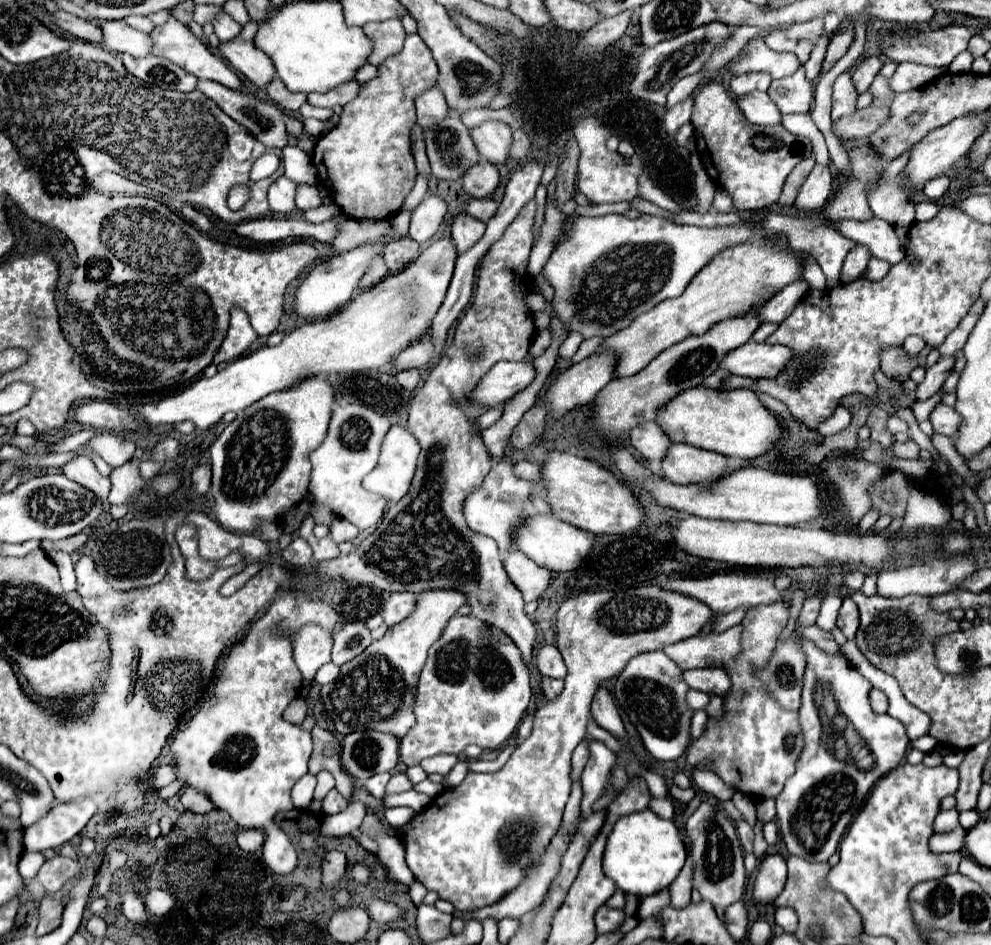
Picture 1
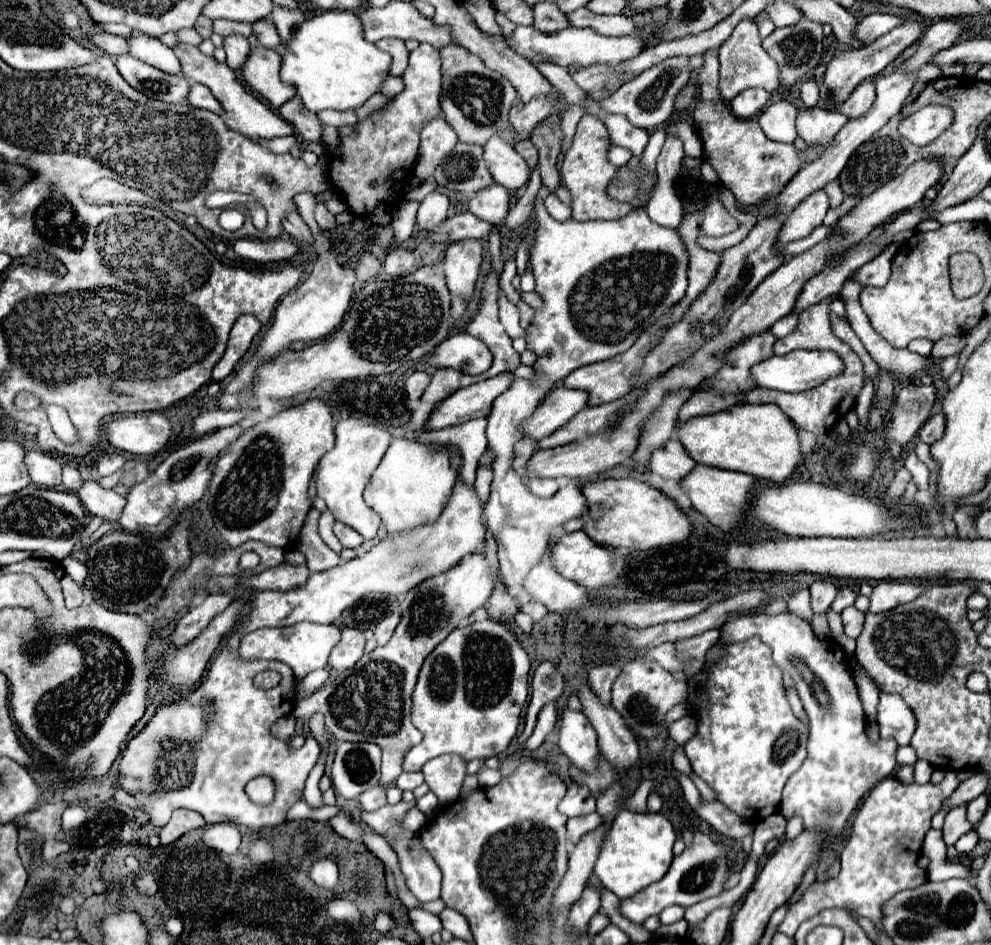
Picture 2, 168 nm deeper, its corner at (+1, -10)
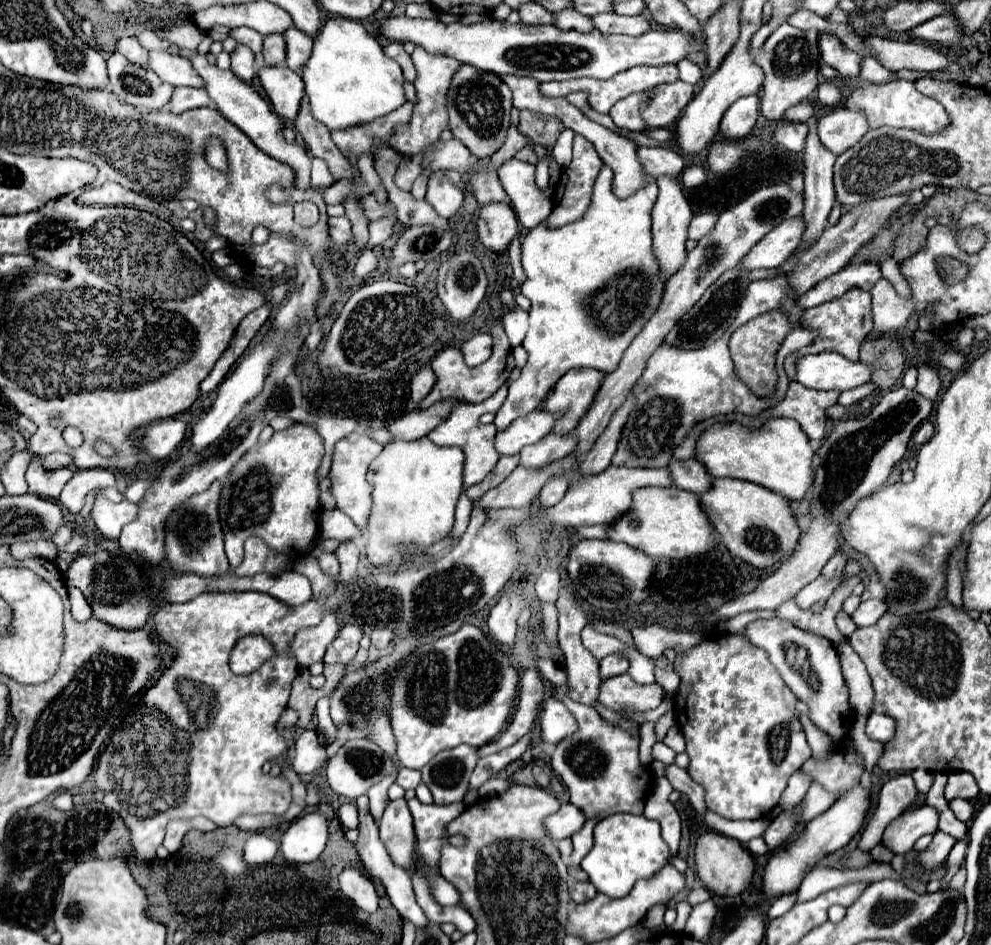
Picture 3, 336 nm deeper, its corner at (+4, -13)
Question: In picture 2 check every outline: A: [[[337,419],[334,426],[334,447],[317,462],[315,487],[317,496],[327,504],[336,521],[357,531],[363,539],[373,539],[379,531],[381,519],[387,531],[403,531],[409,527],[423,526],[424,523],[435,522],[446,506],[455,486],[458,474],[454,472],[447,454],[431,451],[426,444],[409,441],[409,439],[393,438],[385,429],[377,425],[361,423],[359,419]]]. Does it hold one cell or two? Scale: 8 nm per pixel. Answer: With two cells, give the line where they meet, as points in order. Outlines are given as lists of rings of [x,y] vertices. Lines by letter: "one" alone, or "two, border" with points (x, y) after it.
A: two, border (391, 441), (362, 490), (364, 502), (380, 519)

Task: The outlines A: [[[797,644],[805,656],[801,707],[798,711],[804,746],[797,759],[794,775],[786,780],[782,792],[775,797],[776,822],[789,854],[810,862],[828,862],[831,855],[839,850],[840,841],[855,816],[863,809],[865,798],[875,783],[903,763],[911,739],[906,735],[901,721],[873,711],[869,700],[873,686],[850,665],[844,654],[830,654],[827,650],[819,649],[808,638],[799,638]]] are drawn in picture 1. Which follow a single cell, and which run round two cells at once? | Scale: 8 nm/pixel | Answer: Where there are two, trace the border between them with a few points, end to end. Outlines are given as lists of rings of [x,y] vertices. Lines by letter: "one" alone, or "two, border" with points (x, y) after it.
A: one

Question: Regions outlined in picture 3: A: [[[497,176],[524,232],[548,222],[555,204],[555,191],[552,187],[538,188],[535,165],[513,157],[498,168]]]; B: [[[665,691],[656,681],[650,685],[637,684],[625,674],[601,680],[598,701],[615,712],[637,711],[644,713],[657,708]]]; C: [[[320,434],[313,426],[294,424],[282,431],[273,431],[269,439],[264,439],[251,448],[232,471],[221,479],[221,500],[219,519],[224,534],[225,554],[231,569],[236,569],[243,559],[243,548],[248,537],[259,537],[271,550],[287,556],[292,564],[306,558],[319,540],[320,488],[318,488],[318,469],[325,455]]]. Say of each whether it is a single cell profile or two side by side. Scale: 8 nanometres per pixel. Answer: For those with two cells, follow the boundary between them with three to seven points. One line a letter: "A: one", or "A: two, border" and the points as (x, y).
A: one
B: one
C: one

